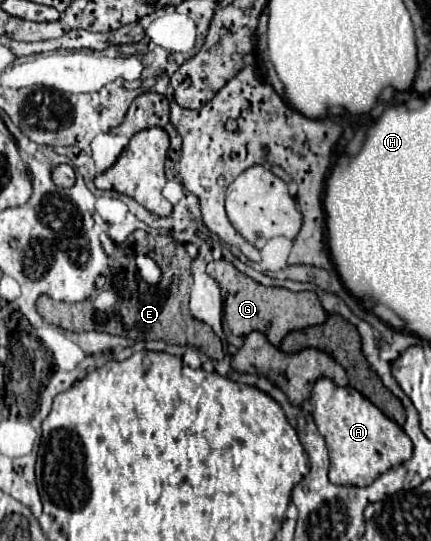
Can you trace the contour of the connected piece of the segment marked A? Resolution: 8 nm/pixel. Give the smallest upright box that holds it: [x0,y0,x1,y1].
[311,379,413,487]

